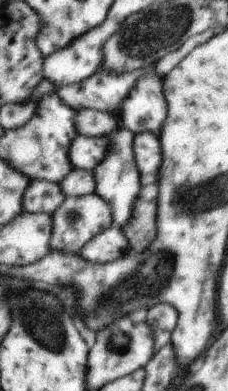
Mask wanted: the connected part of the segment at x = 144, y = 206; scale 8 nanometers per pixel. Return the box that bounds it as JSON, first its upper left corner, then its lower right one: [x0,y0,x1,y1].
[121,198,156,252]

